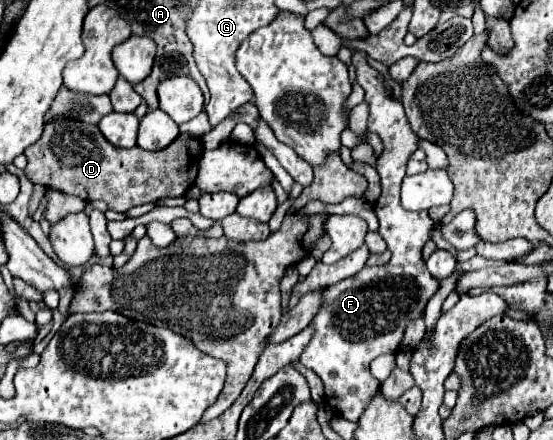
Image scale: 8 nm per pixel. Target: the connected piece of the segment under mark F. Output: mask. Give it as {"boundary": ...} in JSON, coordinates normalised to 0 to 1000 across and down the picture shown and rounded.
{"boundary":[[[642,116],[635,143],[638,143],[638,152],[646,161],[646,189],[660,207],[660,234],[667,239],[667,298],[682,302],[689,311],[689,325],[693,325],[693,343],[682,357],[682,389],[689,398],[689,443],[678,457],[675,475],[678,475],[678,489],[685,498],[685,530],[696,543],[700,561],[707,566],[707,589],[703,589],[703,598],[696,598],[689,607],[660,607],[646,625],[638,625],[631,634],[620,634],[609,648],[599,648],[599,652],[580,661],[580,680],[584,680],[580,698],[577,698],[570,725],[562,730],[566,766],[552,784],[548,807],[544,807],[541,820],[552,834],[566,839],[584,861],[591,925],[602,930],[606,939],[613,939],[617,948],[631,952],[631,957],[646,957],[649,943],[660,934],[660,925],[671,916],[671,907],[682,898],[685,875],[689,875],[667,843],[671,820],[689,811],[689,807],[700,807],[700,802],[714,807],[725,793],[725,775],[729,775],[736,734],[747,730],[747,725],[765,720],[772,684],[794,661],[794,639],[776,625],[776,616],[769,607],[769,598],[765,598],[765,584],[761,584],[765,557],[772,548],[779,548],[779,534],[783,534],[787,520],[801,530],[801,539],[826,568],[843,568],[861,559],[868,541],[859,532],[857,516],[852,530],[834,530],[819,520],[816,505],[810,511],[799,511],[796,505],[783,502],[772,480],[743,484],[743,480],[732,480],[725,470],[725,461],[722,461],[722,425],[725,425],[725,411],[732,402],[736,361],[754,339],[754,307],[743,298],[743,289],[736,280],[729,239],[696,211],[693,170],[664,143],[664,120]]]}

